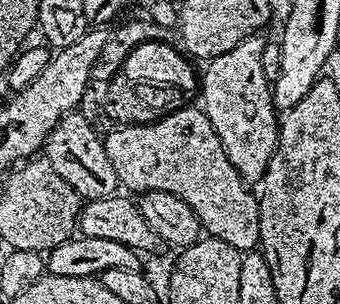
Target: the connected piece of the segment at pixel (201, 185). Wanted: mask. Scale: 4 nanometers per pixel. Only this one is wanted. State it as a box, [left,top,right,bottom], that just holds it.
[104,106,261,254]

